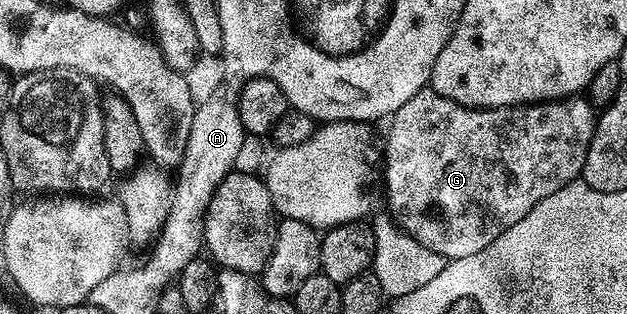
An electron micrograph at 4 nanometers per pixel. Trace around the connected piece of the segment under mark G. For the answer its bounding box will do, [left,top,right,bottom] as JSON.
[382,86,598,261]

